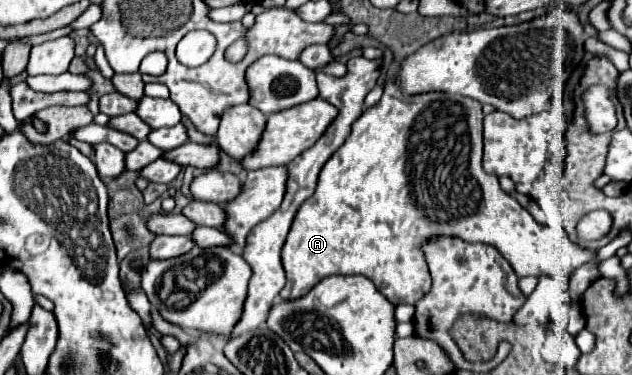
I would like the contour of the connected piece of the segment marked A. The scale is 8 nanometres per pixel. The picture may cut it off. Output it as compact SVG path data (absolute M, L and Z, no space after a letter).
M391 76L387 80L387 84L383 86L383 96L381 100L373 106L373 108L367 108L353 124L351 124L351 134L347 136L347 140L337 148L337 152L325 162L321 174L319 174L319 182L317 182L317 188L315 188L315 194L311 198L305 200L305 204L301 204L301 208L297 210L295 214L295 220L291 224L291 230L289 230L289 236L287 236L287 242L283 246L283 254L281 254L281 260L283 260L283 268L287 272L287 284L285 288L281 290L281 298L297 298L297 296L303 296L303 292L307 292L309 288L313 288L313 284L317 284L321 278L325 276L331 276L331 274L343 274L343 276L355 276L355 274L363 274L367 276L375 286L377 290L391 302L391 304L413 304L417 298L425 296L425 292L429 290L429 272L427 272L427 264L421 256L421 242L427 238L427 236L457 236L461 240L467 240L467 242L485 242L485 244L491 244L495 246L503 256L505 260L513 266L515 274L521 278L521 276L541 276L541 274L549 274L549 276L565 276L569 278L571 272L589 262L595 252L589 252L589 250L583 250L579 248L577 244L569 242L563 226L561 228L547 228L547 226L539 226L533 216L519 206L519 202L511 196L507 196L501 186L499 186L499 180L497 176L489 176L483 166L481 166L481 154L483 154L483 140L481 140L481 120L483 120L483 112L481 112L481 102L473 100L473 98L463 98L463 96L449 96L445 92L425 92L425 94L415 94L415 96L409 96L401 90L399 82L395 80L395 76Z

